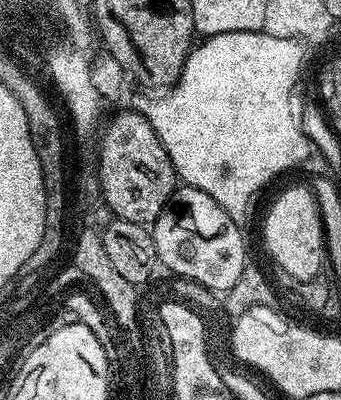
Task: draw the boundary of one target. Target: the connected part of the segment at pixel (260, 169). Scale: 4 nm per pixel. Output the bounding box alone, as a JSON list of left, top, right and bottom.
[142,30,314,225]

